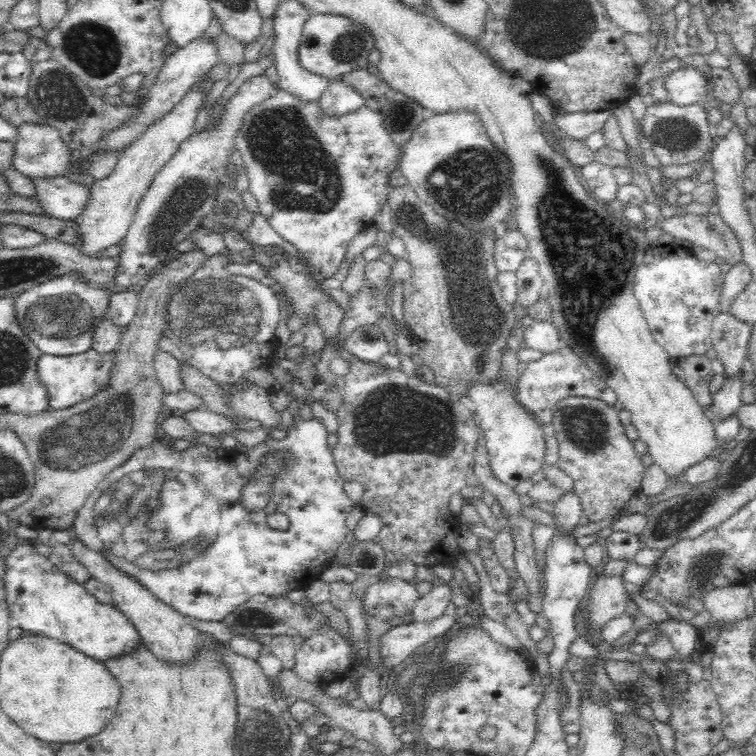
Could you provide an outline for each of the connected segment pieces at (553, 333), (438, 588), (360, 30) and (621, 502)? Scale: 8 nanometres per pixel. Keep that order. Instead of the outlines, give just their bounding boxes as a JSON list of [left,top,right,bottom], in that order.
[[520,320,564,354],[412,579,452,622],[298,11,374,81],[551,396,645,523]]

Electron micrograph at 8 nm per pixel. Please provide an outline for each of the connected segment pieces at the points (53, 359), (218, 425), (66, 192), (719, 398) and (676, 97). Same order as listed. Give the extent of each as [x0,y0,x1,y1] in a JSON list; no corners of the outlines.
[[39,348,115,410],[179,409,238,435],[33,177,89,221],[704,367,745,418],[664,66,709,105]]

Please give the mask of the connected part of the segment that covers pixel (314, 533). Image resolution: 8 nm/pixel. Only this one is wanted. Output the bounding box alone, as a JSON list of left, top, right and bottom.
[74,418,352,621]

